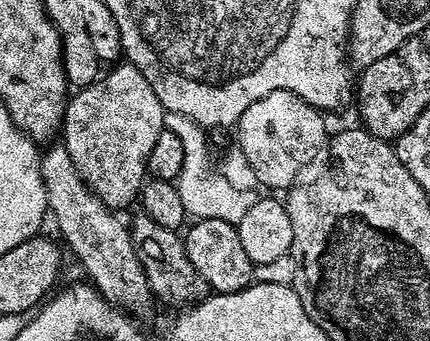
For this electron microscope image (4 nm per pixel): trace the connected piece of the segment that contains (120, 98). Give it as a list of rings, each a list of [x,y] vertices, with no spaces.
[[[128,63],[114,64],[96,81],[78,88],[68,98],[63,146],[83,183],[107,208],[122,211],[138,200],[141,186],[147,180],[151,147],[155,147],[155,139],[165,129],[166,112],[151,83]]]

